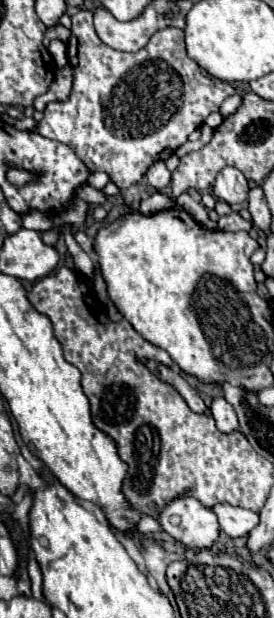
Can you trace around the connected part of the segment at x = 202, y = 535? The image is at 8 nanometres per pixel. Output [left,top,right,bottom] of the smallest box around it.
[160,498,218,550]

